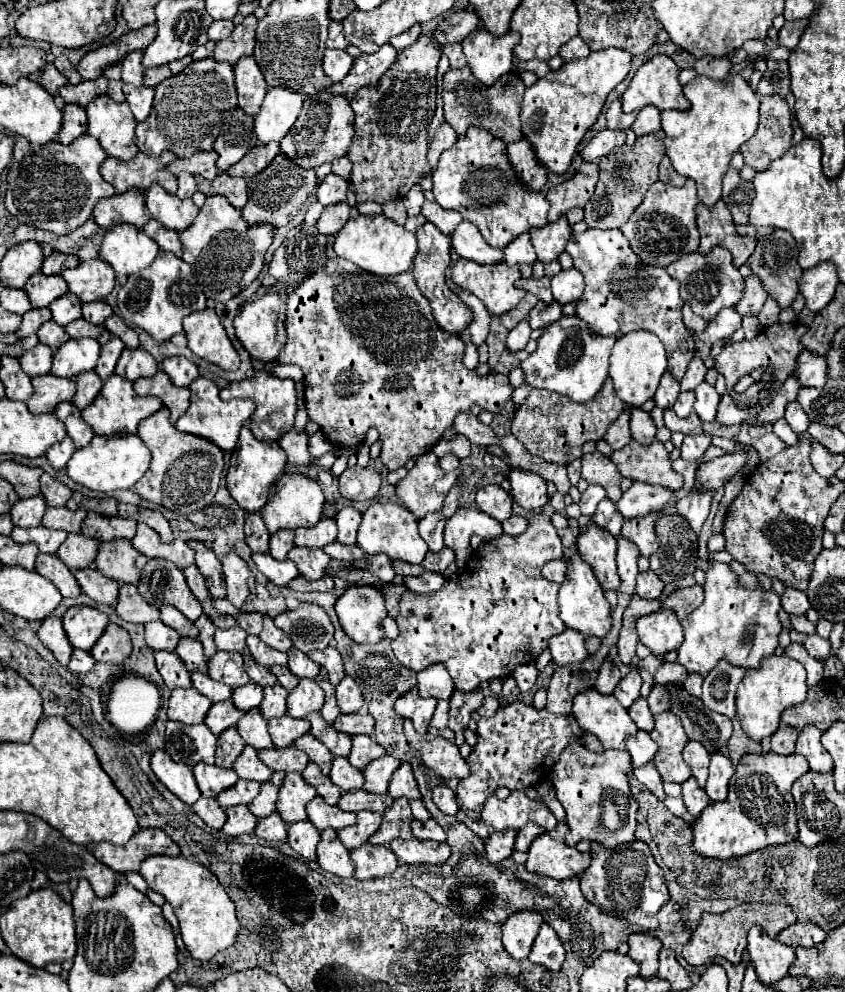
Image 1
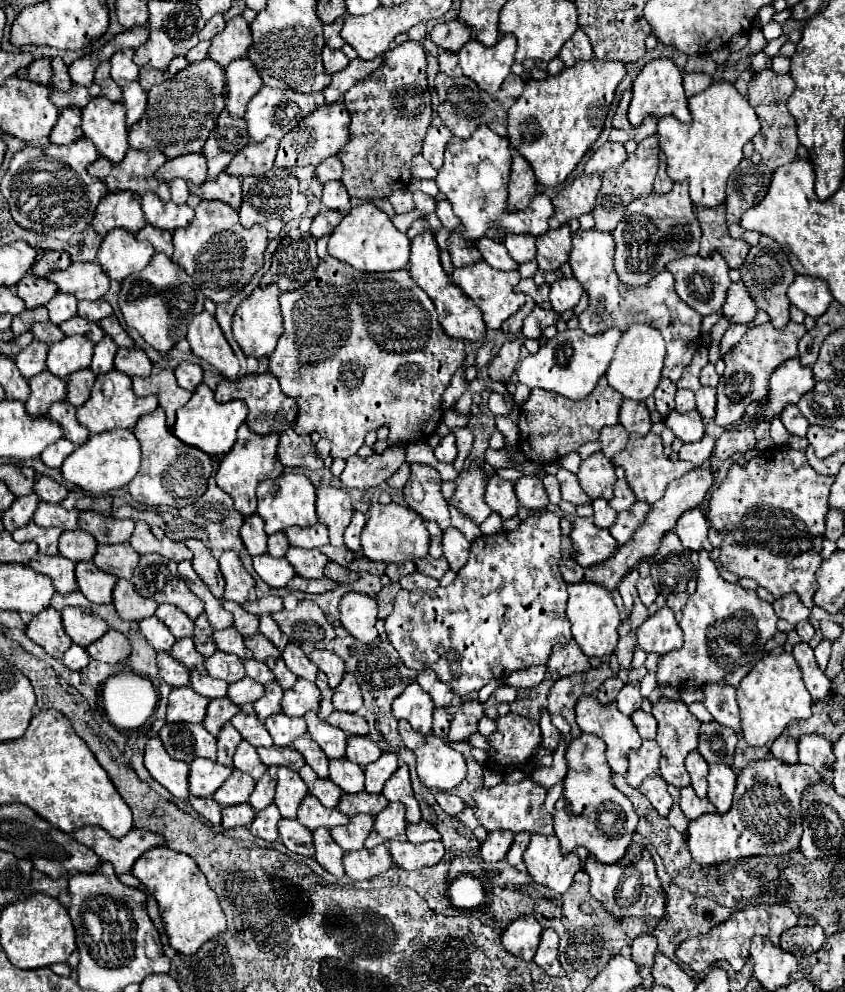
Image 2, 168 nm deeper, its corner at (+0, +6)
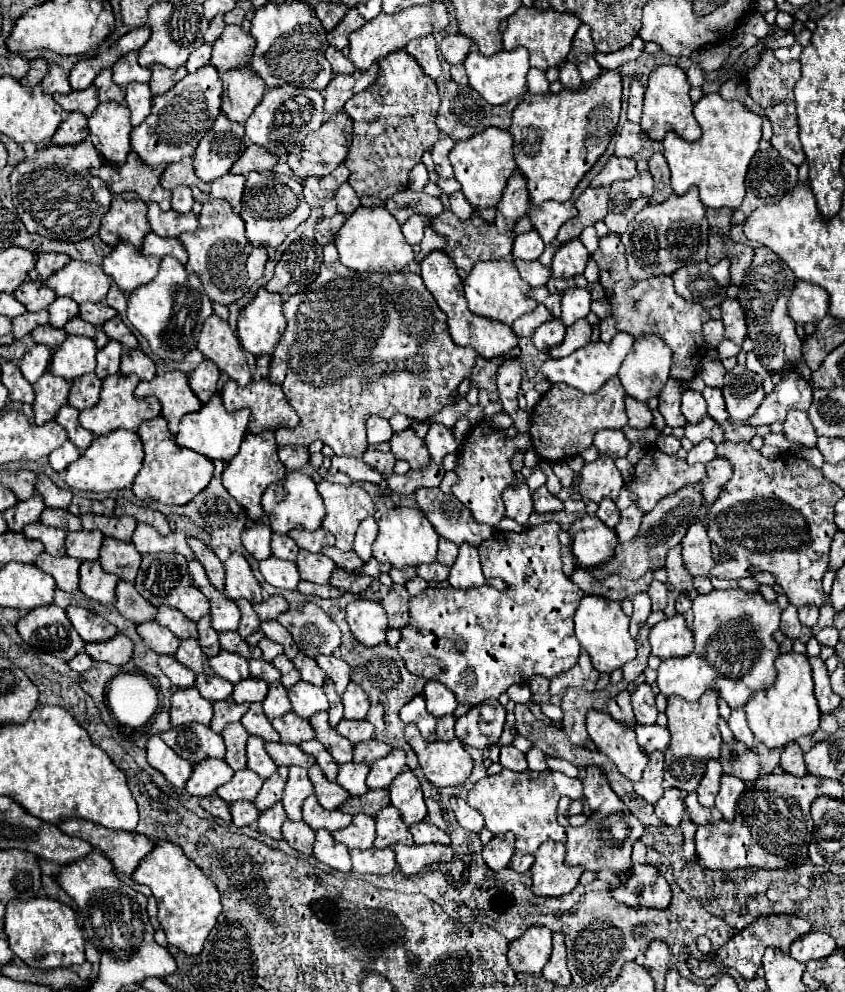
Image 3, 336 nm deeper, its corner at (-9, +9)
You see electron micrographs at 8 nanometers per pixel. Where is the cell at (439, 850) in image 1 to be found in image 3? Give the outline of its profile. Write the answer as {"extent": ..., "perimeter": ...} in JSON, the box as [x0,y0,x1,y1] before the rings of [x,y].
{"extent":[394,844,452,874],"perimeter":[[[396,844],[394,852],[396,852],[396,862],[400,864],[400,870],[404,874],[418,874],[422,868],[430,864],[452,860],[452,848],[442,844],[426,844],[426,846]]]}

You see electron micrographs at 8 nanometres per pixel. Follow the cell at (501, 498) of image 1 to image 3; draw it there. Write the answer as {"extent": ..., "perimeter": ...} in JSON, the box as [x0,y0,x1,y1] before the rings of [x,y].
{"extent":[502,480,534,524],"perimeter":[[[516,480],[514,484],[510,484],[504,494],[502,500],[506,504],[506,516],[520,522],[520,524],[528,524],[528,516],[534,510],[532,508],[532,496],[530,496],[530,488],[526,484],[526,480]]]}

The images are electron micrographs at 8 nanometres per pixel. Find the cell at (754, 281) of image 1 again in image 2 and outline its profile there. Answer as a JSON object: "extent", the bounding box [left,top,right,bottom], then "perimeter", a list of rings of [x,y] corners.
{"extent":[721,281,757,325],"perimeter":[[[741,281],[731,283],[721,311],[723,311],[723,317],[727,317],[731,325],[745,325],[745,323],[753,321],[753,317],[757,313],[757,309],[753,309],[753,299],[749,297],[749,293],[747,293],[745,285],[741,285]]]}

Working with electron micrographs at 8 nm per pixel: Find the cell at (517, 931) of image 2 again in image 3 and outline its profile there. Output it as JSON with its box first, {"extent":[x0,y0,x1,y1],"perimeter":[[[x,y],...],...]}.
{"extent":[508,926,552,974],"perimeter":[[[530,926],[524,936],[508,946],[512,968],[522,972],[540,974],[552,952],[552,932],[546,926]]]}

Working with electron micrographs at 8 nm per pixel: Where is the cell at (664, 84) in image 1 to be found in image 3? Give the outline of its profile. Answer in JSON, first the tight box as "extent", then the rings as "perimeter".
{"extent":[642,64,700,140],"perimeter":[[[660,64],[656,66],[648,76],[648,88],[644,98],[644,110],[642,110],[642,136],[650,140],[664,140],[668,130],[676,130],[686,140],[698,140],[700,138],[700,124],[696,122],[692,114],[692,100],[688,96],[690,82],[686,78],[686,72],[680,66],[674,64]]]}

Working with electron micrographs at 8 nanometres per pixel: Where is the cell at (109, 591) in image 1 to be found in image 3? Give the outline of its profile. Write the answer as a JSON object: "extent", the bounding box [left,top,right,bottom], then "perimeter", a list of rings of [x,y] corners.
{"extent":[80,560,118,604],"perimeter":[[[98,560],[94,562],[82,562],[80,566],[80,590],[92,598],[98,600],[102,604],[112,604],[116,594],[116,584],[118,578],[114,578],[114,574],[108,574],[102,570],[102,564]]]}

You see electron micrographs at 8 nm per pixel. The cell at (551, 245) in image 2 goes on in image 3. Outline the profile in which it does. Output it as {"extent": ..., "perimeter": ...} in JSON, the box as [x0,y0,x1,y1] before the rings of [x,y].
{"extent":[552,238,590,278],"perimeter":[[[574,238],[566,244],[560,244],[552,258],[552,276],[568,278],[568,276],[582,274],[588,264],[588,256],[590,256],[588,250],[584,248],[584,244],[578,238]]]}

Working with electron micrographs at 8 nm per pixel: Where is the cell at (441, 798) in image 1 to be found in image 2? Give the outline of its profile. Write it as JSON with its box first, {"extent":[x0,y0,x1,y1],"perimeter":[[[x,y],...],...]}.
{"extent":[435,793,465,817],"perimeter":[[[437,793],[437,795],[435,795],[435,799],[437,799],[439,807],[441,807],[447,815],[451,815],[451,817],[457,817],[457,815],[459,815],[459,813],[463,813],[463,809],[465,809],[465,803],[463,803],[457,795]]]}

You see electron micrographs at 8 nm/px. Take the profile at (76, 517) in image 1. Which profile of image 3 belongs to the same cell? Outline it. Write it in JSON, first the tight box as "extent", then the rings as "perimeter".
{"extent":[40,508,82,530],"perimeter":[[[46,508],[42,512],[40,522],[46,524],[46,526],[62,528],[62,530],[82,530],[80,518],[74,516],[74,514],[70,514],[68,510],[60,510],[60,508]]]}

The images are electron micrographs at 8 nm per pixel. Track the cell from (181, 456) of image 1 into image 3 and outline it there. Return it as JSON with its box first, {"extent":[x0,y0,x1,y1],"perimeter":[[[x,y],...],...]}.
{"extent":[132,416,214,504],"perimeter":[[[158,416],[142,422],[142,426],[138,428],[138,434],[142,438],[146,458],[144,458],[142,470],[134,480],[132,492],[140,500],[152,500],[162,504],[186,504],[210,484],[214,476],[214,464],[204,454],[180,448],[168,430],[166,418]]]}

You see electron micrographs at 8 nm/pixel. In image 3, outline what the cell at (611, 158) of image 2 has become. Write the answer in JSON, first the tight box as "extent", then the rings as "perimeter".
{"extent":[592,156,636,186],"perimeter":[[[610,156],[604,168],[594,176],[592,184],[594,186],[610,186],[614,180],[624,180],[636,176],[636,160],[634,158],[620,158],[620,156]]]}

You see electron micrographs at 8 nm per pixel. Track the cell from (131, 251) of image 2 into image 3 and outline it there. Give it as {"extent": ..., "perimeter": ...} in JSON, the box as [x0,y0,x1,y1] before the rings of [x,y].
{"extent":[102,242,160,292],"perimeter":[[[120,242],[114,250],[104,258],[102,268],[108,276],[114,278],[114,284],[120,290],[132,292],[134,288],[148,284],[154,280],[158,272],[160,258],[150,258],[130,246],[128,242]]]}

